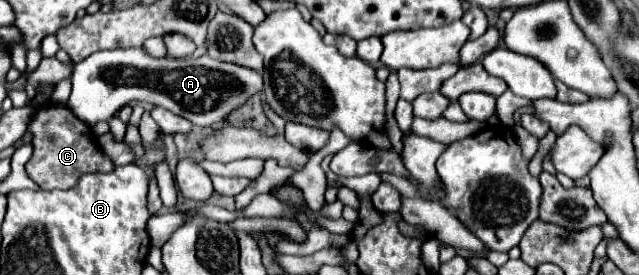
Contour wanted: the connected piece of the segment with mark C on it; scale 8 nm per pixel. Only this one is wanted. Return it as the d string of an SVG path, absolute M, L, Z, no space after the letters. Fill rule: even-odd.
M54 104L38 106L38 116L30 122L30 132L34 132L34 152L26 164L26 174L42 190L66 190L72 188L86 172L110 172L114 168L110 158L96 144L92 144L92 130L78 124L78 120L70 116L68 108L54 108Z

